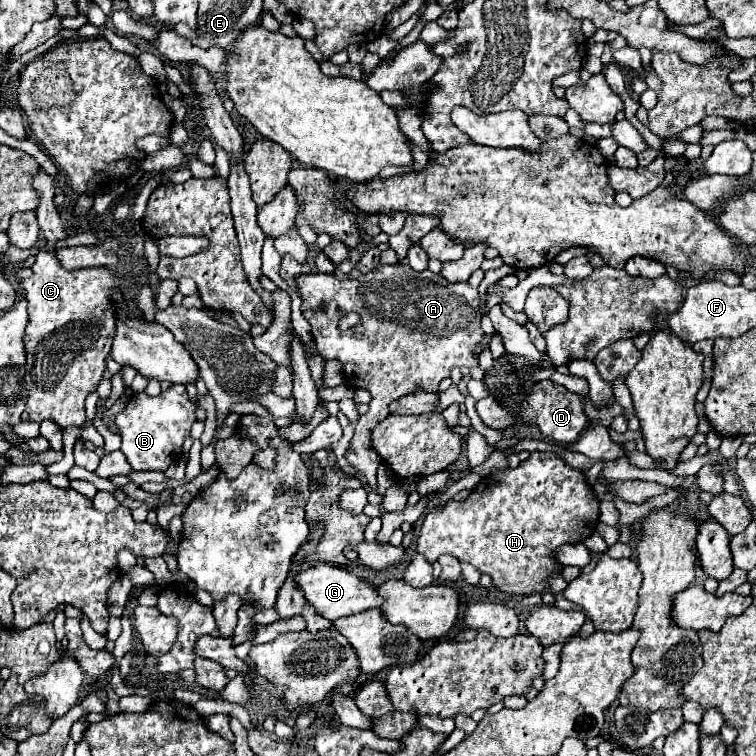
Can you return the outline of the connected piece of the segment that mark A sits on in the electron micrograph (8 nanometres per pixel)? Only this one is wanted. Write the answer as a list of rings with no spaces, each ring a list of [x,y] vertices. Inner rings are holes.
[[[407,263],[397,265],[379,265],[375,271],[361,275],[359,279],[337,279],[333,273],[313,273],[313,275],[299,275],[297,287],[303,299],[303,315],[311,323],[311,335],[315,337],[317,351],[325,359],[339,359],[343,363],[345,383],[351,387],[363,387],[371,393],[373,401],[369,405],[369,411],[361,415],[355,435],[349,441],[349,449],[345,453],[345,459],[351,467],[361,471],[367,479],[367,483],[375,489],[375,473],[381,463],[379,455],[371,447],[369,433],[371,429],[387,417],[387,405],[403,395],[409,395],[417,389],[417,385],[423,391],[437,391],[441,379],[451,375],[451,369],[455,367],[477,367],[479,357],[475,355],[475,347],[485,339],[485,333],[481,331],[481,313],[479,313],[479,295],[477,289],[473,289],[469,283],[447,283],[447,279],[441,277],[441,273],[433,271],[411,271]],[[317,305],[325,305],[325,313],[311,315],[311,309]],[[339,309],[357,311],[361,315],[361,321],[357,327],[339,331]]]

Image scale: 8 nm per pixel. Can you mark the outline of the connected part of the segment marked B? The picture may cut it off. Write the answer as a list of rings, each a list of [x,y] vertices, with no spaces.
[[[171,385],[157,397],[149,397],[147,393],[135,393],[135,397],[131,395],[125,409],[115,415],[113,425],[119,429],[119,435],[123,439],[121,451],[135,471],[165,471],[171,463],[183,457],[183,441],[195,421],[195,407],[187,397],[185,387]]]

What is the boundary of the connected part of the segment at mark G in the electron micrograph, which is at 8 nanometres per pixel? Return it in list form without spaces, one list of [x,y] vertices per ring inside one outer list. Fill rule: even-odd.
[[[319,563],[307,569],[301,569],[295,577],[297,585],[303,589],[305,599],[315,607],[315,611],[323,617],[327,617],[329,621],[335,621],[339,617],[347,617],[347,615],[355,615],[359,611],[371,609],[371,607],[381,607],[383,605],[383,597],[377,593],[377,585],[373,585],[367,579],[357,577],[355,573],[337,567],[337,565],[327,565],[327,563]]]

